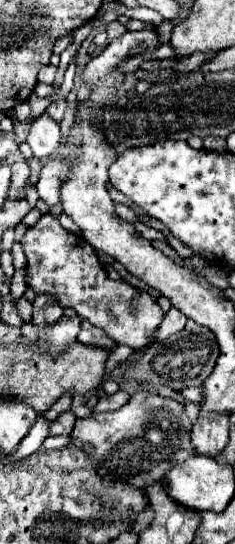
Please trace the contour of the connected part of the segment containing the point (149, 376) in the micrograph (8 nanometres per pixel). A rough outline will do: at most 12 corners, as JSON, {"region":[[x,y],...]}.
{"region":[[189,320],[151,344],[123,380],[203,386],[219,346]]}

